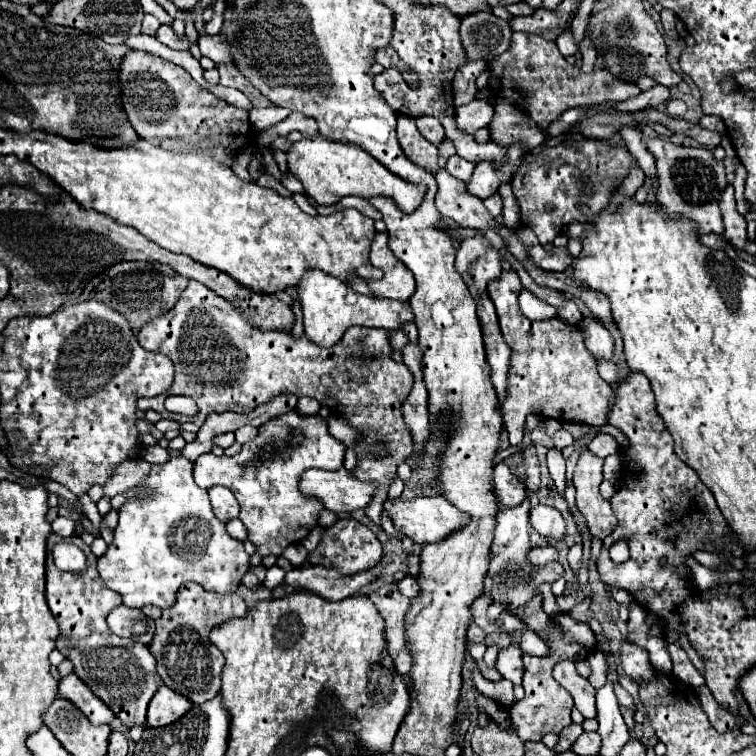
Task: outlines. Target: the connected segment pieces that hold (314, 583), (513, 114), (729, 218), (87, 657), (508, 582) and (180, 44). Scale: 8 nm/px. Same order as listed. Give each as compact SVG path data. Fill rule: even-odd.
M309 566L309 568L295 568L285 574L283 582L273 590L273 598L281 598L281 594L289 594L293 590L313 590L313 594L321 594L321 598L341 600L353 596L361 586L375 580L379 566L359 572L355 576L343 576L337 568L323 568L323 566Z
M505 100L495 102L495 116L489 124L489 130L491 130L491 140L499 146L525 142L527 148L533 150L541 146L543 140L549 138L547 132L543 132L539 126L533 126L533 122L529 122L525 114L521 114L516 104Z
M727 186L723 190L721 200L719 200L719 208L723 214L723 222L725 222L725 236L733 242L733 246L737 246L741 250L747 244L747 222L735 208L733 186Z
M49 534L47 550L49 550L49 554L47 554L47 604L53 612L53 616L57 618L59 630L61 630L59 638L57 638L57 650L67 660L73 662L73 666L75 666L73 672L89 686L89 690L99 700L103 700L113 710L113 714L127 728L133 728L133 726L147 728L147 724L145 724L147 706L163 682L155 670L155 658L149 652L149 648L143 646L141 642L123 640L123 638L115 636L105 622L107 614L115 606L121 604L121 596L117 592L109 590L105 586L105 582L101 582L101 578L95 570L97 558L89 550L89 546L83 544L83 540L79 536L61 538L57 534ZM61 540L69 540L71 544L77 544L85 552L87 568L81 570L81 574L57 570L57 566L53 564L51 550Z
M529 498L515 506L515 508L507 508L501 510L497 514L497 526L495 526L495 538L493 538L493 546L491 546L491 564L489 564L489 572L485 576L485 592L489 592L495 600L503 600L513 616L519 616L517 610L525 608L525 604L535 596L535 590L539 584L543 582L555 582L557 578L563 576L563 568L561 564L553 562L545 568L539 566L531 566L527 562L527 552L531 550L529 544ZM535 572L535 580L529 580L529 576Z
M161 26L161 28L157 30L155 38L157 38L161 44L169 46L169 48L175 48L175 50L189 50L189 42L187 42L187 40L181 40L181 38L173 32L171 26Z

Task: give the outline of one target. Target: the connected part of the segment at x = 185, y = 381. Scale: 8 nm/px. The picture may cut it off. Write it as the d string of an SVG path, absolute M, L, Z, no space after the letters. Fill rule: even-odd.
M195 280L183 290L177 306L137 332L137 340L145 350L161 352L175 364L173 386L161 396L141 398L139 410L155 410L163 418L201 426L211 412L251 412L279 394L315 398L357 430L357 466L349 472L357 480L377 482L377 494L373 494L373 502L369 502L365 514L373 524L381 526L383 502L393 478L397 478L397 466L413 452L413 440L401 416L401 404L413 388L413 374L405 364L397 364L391 358L389 332L353 326L341 342L331 348L321 348L305 336L293 338L289 332L263 332L251 326L227 300ZM169 394L193 398L199 414L181 416L167 412L163 402ZM377 444L385 444L385 456L373 452Z

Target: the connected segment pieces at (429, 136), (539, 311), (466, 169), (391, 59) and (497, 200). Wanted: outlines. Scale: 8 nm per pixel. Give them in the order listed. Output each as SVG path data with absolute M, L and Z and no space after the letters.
M432 116L418 117L416 118L416 125L422 136L435 146L439 146L441 142L445 142L445 129L437 121L437 118Z
M523 290L519 296L519 306L523 310L523 314L529 320L545 320L545 318L555 318L557 316L557 308L549 306L547 302L539 300L537 296L533 296L529 290Z
M451 156L451 158L447 160L445 170L447 170L451 176L455 176L455 178L459 178L459 180L463 180L463 182L469 182L469 178L471 178L471 174L473 174L473 170L475 170L475 162L465 162L465 158L461 158L461 156Z
M381 48L381 50L377 50L377 54L373 58L383 68L397 68L397 70L401 70L401 60L397 58L397 52L393 48Z
M499 192L495 194L495 196L489 196L487 200L483 200L485 202L485 208L489 210L489 214L493 216L493 218L499 218L501 216L501 196L499 196Z

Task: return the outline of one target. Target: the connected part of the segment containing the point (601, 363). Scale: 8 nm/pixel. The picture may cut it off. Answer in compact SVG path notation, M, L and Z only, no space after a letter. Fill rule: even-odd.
M597 360L597 370L599 370L599 376L611 384L615 384L619 380L619 372L617 372L617 366L611 362L611 360Z

